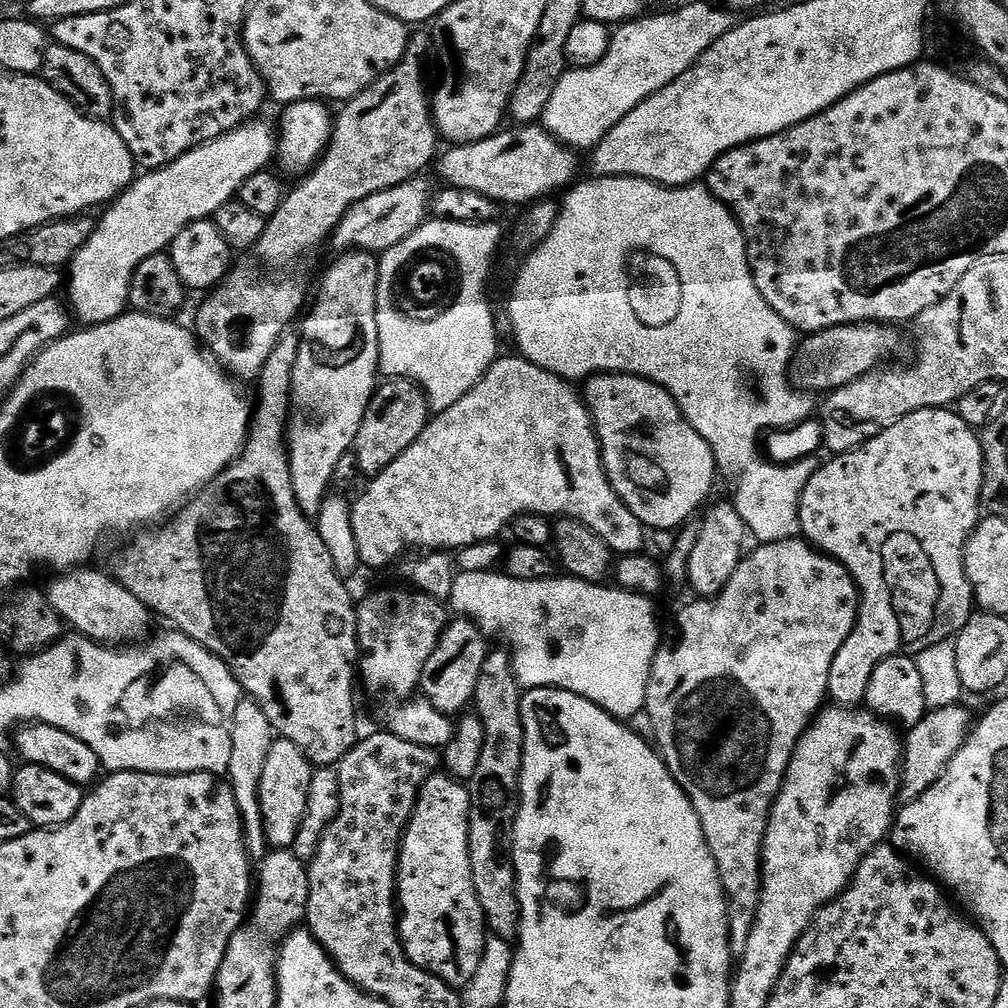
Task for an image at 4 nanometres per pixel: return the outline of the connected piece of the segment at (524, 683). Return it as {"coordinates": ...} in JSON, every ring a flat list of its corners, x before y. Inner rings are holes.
{"coordinates":[[493,570,491,572,463,573,462,579,469,584,468,592,472,596,466,597,464,604,457,606,455,615,473,620,485,636,489,638,501,636,505,640,501,641,511,649,512,669,521,689,561,688,594,702,599,708,615,716,617,720,625,722,631,721,631,716,636,716,639,712,641,715,645,711,648,702,648,683,652,677,652,663,662,643,660,624,656,621,656,608,652,605,653,601,649,597,641,596,638,592,627,592,625,588,619,586,608,588,609,586,604,584,591,584,585,580,577,580,576,577,567,574,557,574,546,580,516,580,507,574,499,576,498,572]]}

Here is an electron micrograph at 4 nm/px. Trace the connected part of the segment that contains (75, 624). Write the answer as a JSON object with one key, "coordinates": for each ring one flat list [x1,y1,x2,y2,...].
{"coordinates":[[96,566,74,568,55,578,57,580,46,588,50,606,58,610,69,629,97,644,118,646,133,643,143,637,141,634,154,621,153,613,149,612,148,607,138,602,138,598,134,598,134,594,130,594,126,586,119,584,115,575,108,573,107,576,106,573,99,572]]}

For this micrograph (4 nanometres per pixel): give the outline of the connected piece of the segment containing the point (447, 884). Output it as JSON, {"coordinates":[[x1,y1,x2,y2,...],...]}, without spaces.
{"coordinates":[[434,774,422,786,422,790,416,799,416,805,412,811,412,817,408,823,408,829,404,831,404,839,400,842,400,860,396,863,396,898,398,901,398,927,400,930,400,944,404,952,408,955,408,960,414,962,422,970,442,978,442,982,449,984,451,988,463,990,474,978,474,973,478,970,478,962,482,962,482,950,486,939,486,925,482,906,478,902,478,894,474,890,474,878,470,874,470,806,472,799,467,787,461,781,455,780,453,776,447,774]]}

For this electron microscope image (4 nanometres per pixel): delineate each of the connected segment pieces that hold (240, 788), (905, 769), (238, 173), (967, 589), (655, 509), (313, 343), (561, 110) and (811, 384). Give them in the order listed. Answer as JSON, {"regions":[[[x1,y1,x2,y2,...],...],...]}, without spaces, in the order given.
{"regions":[[[241,698,232,719,230,766,226,779,234,790,234,798,238,802,238,810,244,823,244,844,248,848,249,857,256,862,263,861,269,851,268,839,264,833,264,819,260,809,260,783,262,782,262,770,266,766,266,754,270,754,273,739,274,733,270,726,270,718,262,714,262,706,255,704,251,698]],[[955,704,949,708,933,708,927,716,918,722,918,726,907,729,906,739,902,744,902,771,900,773,901,801,916,800,946,770,946,766,958,754,960,747,968,741,968,733,974,724,974,716,964,709,964,706]],[[245,122,234,130,224,132,218,138,206,142,202,146,190,149,182,158,170,162,165,168,145,171,137,175,132,183,103,209,104,217,96,220,94,234,78,250,66,272,66,304,71,315,76,316,84,326,105,324,125,315,130,294,130,278,134,278,134,270,159,252,168,252,174,238,182,234,187,224,215,217,217,210,226,202,230,202,239,193,242,182,250,178,250,174,265,171,273,163,276,155,277,133,268,124]],[[946,407,914,410,914,414,906,414,906,418,894,422,894,426,882,430,882,434,870,438,862,447,833,455,831,459,829,464,821,463,817,467,810,482,805,486,803,494,800,495,800,530,803,539,807,540,812,547,825,552,827,556,832,556,839,564,846,566,846,570,854,578,856,588,860,592,860,612,856,616,856,625,850,638,842,642,842,650,838,650,838,658,834,658,834,666,830,666,828,679,828,696,836,699,833,701,837,705,856,706,863,701,866,686,870,682,870,674,874,666,878,666,878,662,891,656,915,657,917,652,926,650,926,646,934,646,943,640,952,640,971,618,974,611,974,597,964,569,964,547,970,534,982,519,980,495,982,494,983,452,977,429,962,422,957,412,951,407]],[[601,372,583,381,582,395,588,411,592,413,592,425,600,440,600,453,612,489,642,521,645,529,676,530,693,519,705,507,704,499,712,492,712,483,718,477,718,469,706,438,702,438,702,434,690,426,670,393,641,376,627,376,624,372]],[[348,250,340,256,328,268,328,273,320,280,320,289,316,292,316,301,307,309,308,317,304,320,304,325,298,328,300,334,300,345,298,346,298,360,294,362,294,374,292,375,292,402,297,415,291,421,290,431,286,436,288,446,288,461,290,462,290,482,294,482,294,498,298,498,298,506,309,518,315,518,322,510,322,502,325,497,330,494,330,489,333,487,334,470,337,468,337,463,341,457,347,452,353,451,358,438,358,429,362,426,362,418,366,414,366,410,372,401,372,395,376,393,378,387,378,373,380,372,380,347,378,346,378,318,376,317,376,297,381,291,380,285,380,268,382,264,379,259,371,252,362,252,359,250]],[[684,4,677,12,664,12,661,16,644,14,635,20,627,21,628,36,613,35,608,53,604,55,602,62,589,68,572,68,565,71,558,86,554,86,550,102,546,102,546,110,542,117,543,127,561,144,566,144,573,150,595,148,602,142,602,138,608,136,611,128,618,126,618,122,622,122,622,118,626,118,626,114,634,110,634,106,638,106,646,98,674,82,688,68,693,68,705,50,714,46,714,42,718,42,722,34,736,27,737,13,712,4]],[[869,322,843,324,805,335,790,361,791,383,800,390,817,388,820,394,846,386,881,367,882,362,891,361,888,359,900,348,900,331,891,324]]]}

